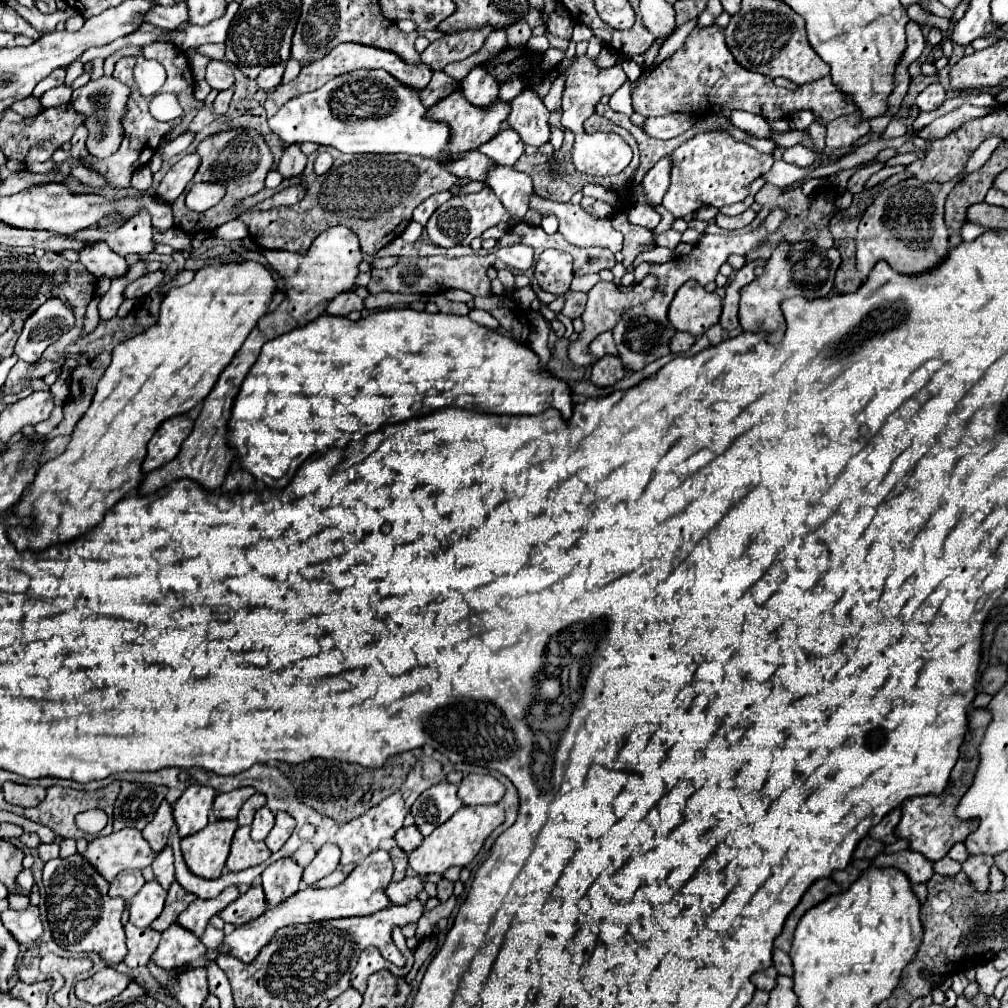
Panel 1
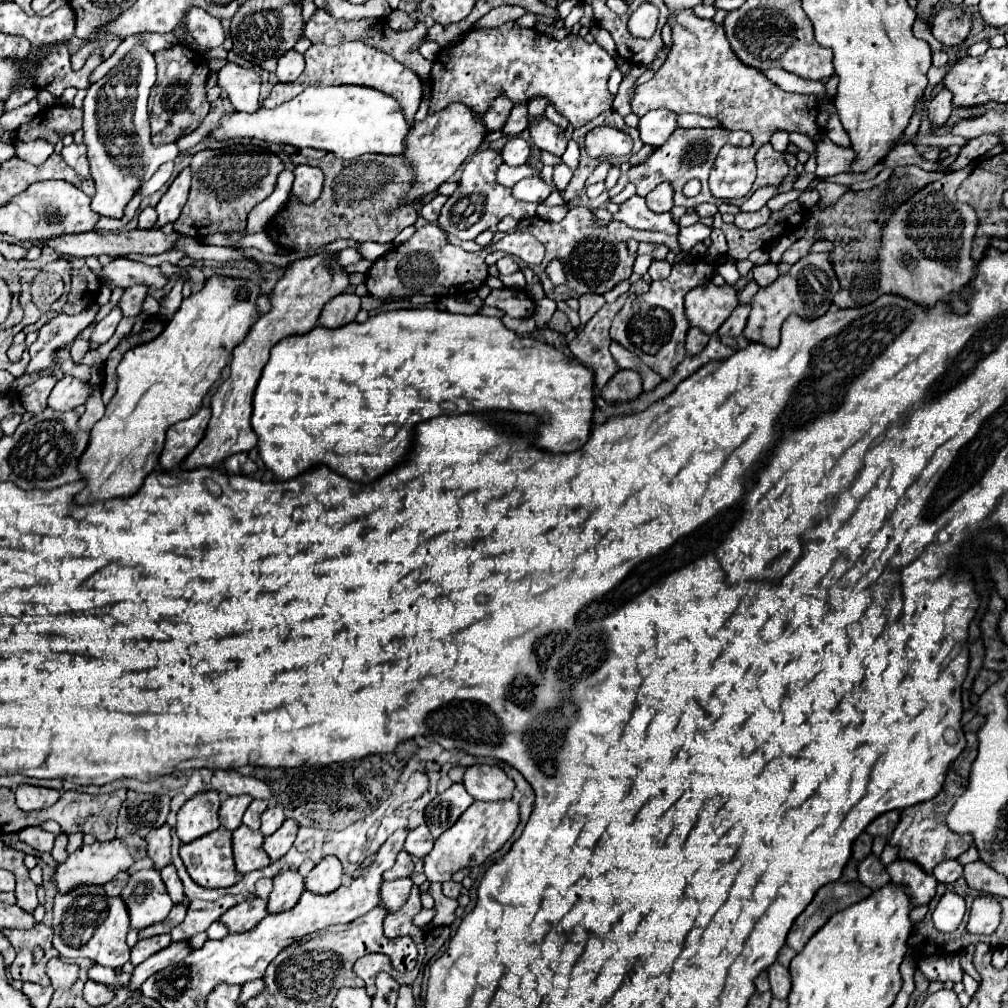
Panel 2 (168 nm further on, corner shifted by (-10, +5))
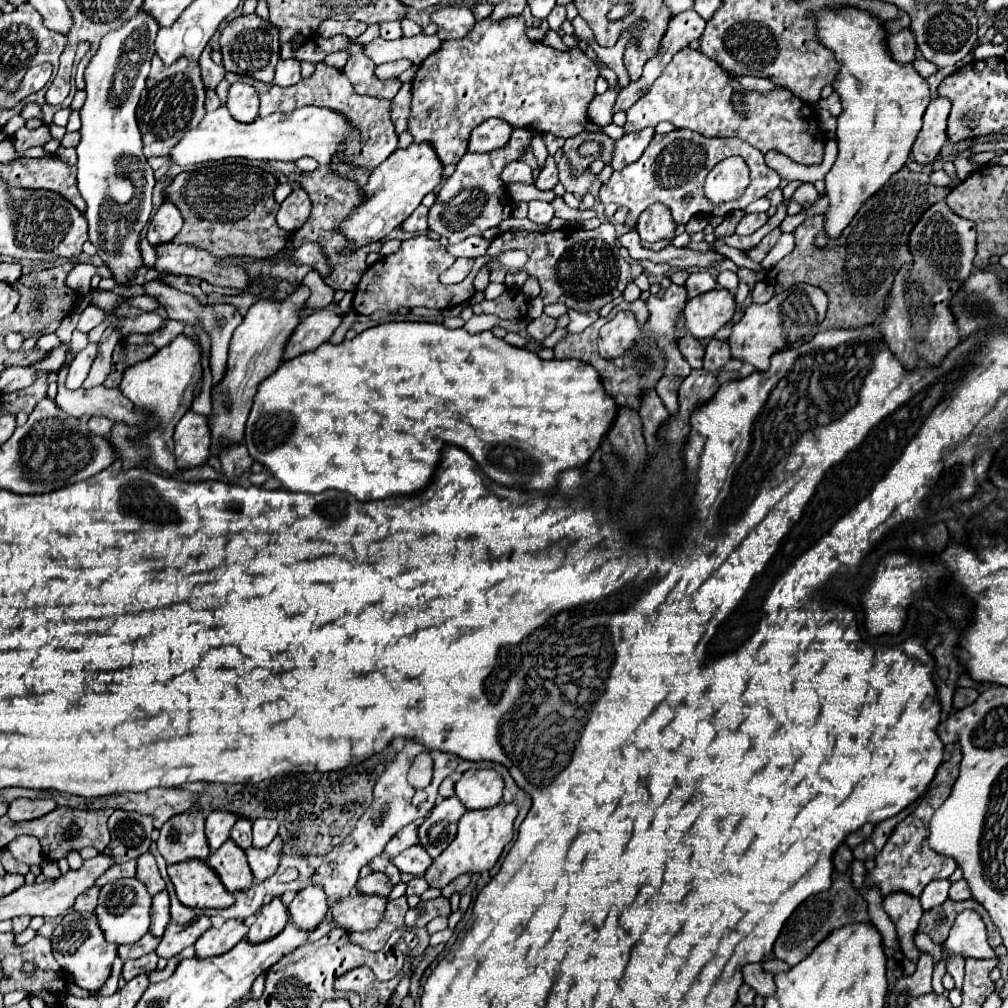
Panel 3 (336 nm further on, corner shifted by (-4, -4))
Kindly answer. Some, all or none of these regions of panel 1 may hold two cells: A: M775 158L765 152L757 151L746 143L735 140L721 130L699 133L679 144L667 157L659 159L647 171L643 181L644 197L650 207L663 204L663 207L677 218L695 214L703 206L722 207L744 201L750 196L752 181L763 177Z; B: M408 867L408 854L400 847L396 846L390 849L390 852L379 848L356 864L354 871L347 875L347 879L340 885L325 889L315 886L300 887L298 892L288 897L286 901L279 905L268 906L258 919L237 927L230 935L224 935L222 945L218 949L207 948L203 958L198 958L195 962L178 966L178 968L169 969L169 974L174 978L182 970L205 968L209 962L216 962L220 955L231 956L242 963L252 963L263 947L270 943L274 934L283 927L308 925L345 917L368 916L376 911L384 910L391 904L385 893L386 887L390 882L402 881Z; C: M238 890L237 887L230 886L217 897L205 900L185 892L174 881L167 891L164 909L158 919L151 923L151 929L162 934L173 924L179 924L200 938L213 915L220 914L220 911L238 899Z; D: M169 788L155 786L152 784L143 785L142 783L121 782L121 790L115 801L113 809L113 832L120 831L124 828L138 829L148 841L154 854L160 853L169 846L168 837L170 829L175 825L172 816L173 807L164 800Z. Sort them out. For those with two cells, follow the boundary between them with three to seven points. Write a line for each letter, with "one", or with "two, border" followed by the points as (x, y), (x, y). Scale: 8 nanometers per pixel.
A: two, border (669, 156), (671, 167), (669, 169), (668, 186), (662, 197), (663, 203)
B: two, border (389, 852), (392, 864), (391, 881)
C: two, border (197, 898), (175, 919), (175, 923)
D: two, border (165, 800), (157, 807), (153, 817), (141, 831)

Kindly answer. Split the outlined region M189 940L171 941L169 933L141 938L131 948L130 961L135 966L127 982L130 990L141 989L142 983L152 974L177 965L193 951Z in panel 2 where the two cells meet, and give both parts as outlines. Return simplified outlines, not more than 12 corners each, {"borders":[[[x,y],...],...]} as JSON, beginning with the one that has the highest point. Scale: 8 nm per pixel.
{"borders":[[[169,933],[141,938],[131,948],[135,967],[171,943]],[[189,940],[171,941],[138,964],[127,982],[141,989],[150,975],[181,962],[193,951]]]}

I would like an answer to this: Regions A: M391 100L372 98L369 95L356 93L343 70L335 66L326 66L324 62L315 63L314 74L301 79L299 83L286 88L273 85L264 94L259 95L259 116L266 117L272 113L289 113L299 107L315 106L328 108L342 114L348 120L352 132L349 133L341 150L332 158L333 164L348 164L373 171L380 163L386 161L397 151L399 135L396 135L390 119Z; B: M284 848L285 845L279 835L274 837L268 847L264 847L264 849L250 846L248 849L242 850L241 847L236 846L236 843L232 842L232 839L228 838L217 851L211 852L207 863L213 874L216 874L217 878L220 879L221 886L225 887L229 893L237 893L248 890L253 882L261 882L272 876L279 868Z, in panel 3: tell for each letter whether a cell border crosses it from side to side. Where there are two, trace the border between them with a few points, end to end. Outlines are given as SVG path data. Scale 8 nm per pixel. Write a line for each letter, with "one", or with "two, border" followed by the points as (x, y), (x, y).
A: one
B: two, border (245, 850), (244, 857), (247, 860), (253, 881)

